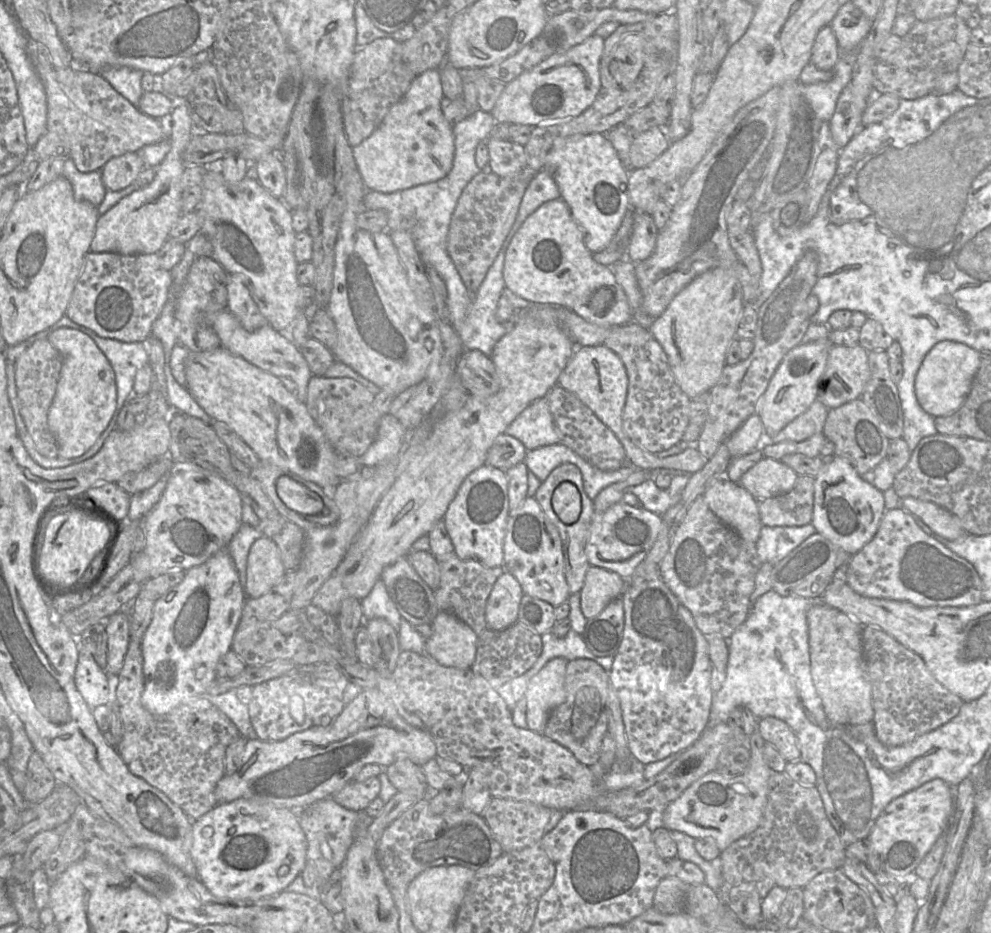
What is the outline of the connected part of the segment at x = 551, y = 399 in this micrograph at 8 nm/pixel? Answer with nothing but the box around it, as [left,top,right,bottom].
[546,384,629,470]

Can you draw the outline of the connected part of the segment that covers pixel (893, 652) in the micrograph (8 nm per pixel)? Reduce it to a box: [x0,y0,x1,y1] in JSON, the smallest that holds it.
[862,625,963,747]

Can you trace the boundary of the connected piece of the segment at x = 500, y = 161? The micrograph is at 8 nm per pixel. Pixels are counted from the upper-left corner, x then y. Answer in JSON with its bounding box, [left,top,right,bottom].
[488,138,526,177]

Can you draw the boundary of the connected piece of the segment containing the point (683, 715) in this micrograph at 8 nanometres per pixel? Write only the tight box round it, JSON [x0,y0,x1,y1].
[609,561,714,766]

